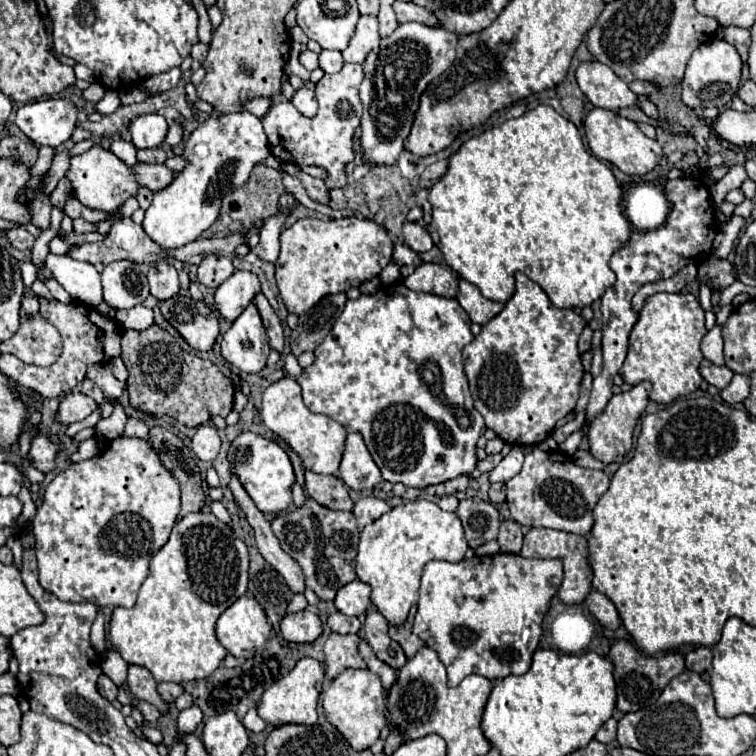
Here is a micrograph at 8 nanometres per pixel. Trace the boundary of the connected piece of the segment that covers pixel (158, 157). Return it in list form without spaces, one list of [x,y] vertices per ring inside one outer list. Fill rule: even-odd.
[[[150,148],[150,150],[138,150],[138,160],[148,164],[164,164],[166,152],[162,148]]]

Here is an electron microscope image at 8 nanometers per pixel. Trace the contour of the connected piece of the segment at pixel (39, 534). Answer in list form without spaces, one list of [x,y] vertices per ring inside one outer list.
[[[126,436],[108,440],[98,456],[68,466],[46,486],[44,500],[32,522],[40,586],[64,602],[92,602],[102,608],[132,608],[138,590],[148,576],[148,560],[168,542],[178,512],[180,484],[160,462],[152,444],[144,438]]]

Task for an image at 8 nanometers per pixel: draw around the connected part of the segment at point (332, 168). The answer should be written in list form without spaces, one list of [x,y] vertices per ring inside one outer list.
[[[344,64],[344,68],[336,74],[324,74],[324,78],[316,84],[318,98],[318,114],[314,118],[302,116],[290,100],[276,102],[270,106],[268,114],[262,118],[270,152],[280,162],[296,164],[296,166],[318,166],[328,172],[324,178],[326,186],[344,188],[346,186],[346,164],[354,162],[354,132],[360,126],[362,102],[358,96],[360,82],[364,78],[360,64]]]

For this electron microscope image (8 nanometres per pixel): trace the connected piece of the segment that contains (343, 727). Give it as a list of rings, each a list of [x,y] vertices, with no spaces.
[[[348,668],[340,676],[336,676],[322,698],[324,714],[326,714],[328,722],[338,728],[338,732],[350,742],[350,746],[356,752],[370,748],[386,726],[384,700],[386,700],[386,696],[384,696],[380,678],[376,674],[372,674],[370,670],[352,670],[352,668]]]

